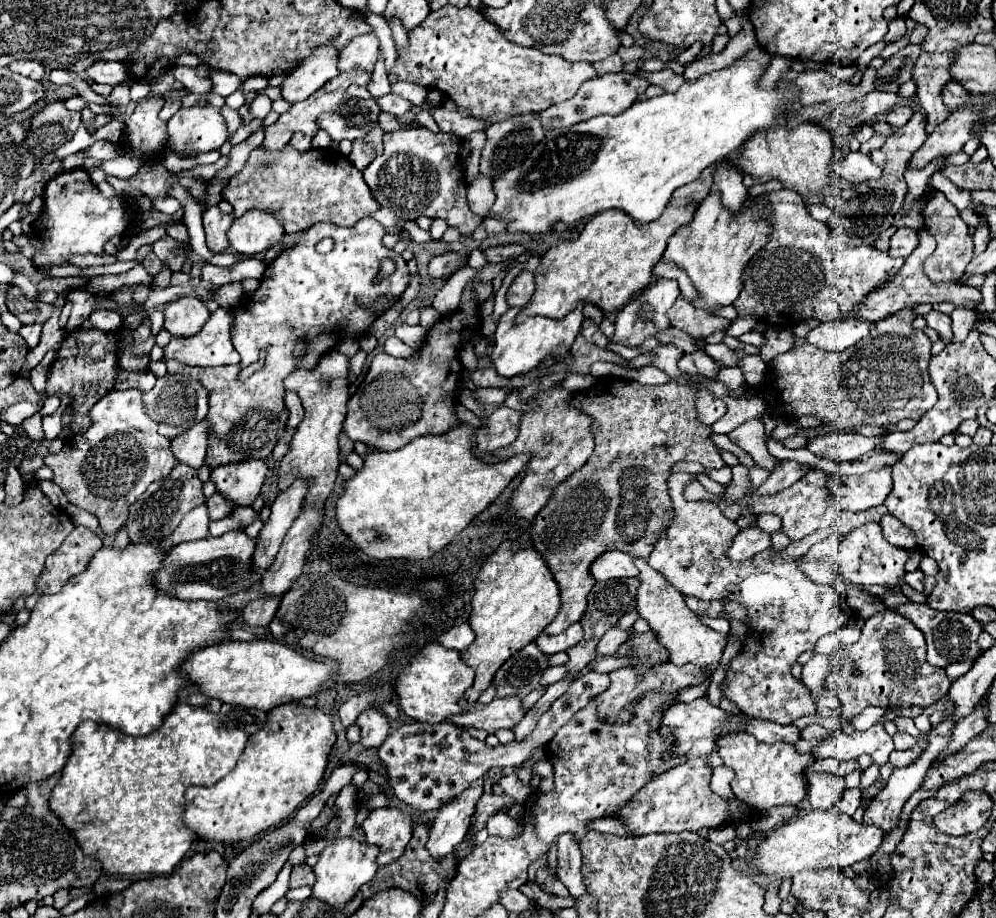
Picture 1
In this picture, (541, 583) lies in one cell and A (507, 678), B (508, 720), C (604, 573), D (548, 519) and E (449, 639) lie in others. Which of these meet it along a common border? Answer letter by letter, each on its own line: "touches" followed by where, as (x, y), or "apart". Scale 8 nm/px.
A: touches (509, 658)
B: touches (469, 702)
C: apart
D: touches (553, 578)
E: touches (473, 634)

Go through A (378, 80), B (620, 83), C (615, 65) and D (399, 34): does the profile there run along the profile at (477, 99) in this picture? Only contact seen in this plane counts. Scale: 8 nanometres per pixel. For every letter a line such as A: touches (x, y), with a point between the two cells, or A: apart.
A: touches (387, 77)
B: touches (571, 97)
C: touches (594, 69)
D: touches (406, 42)

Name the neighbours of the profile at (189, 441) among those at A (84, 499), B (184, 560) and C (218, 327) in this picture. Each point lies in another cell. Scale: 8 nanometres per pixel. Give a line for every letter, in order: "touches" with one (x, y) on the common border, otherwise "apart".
A: touches (172, 452)
B: apart
C: apart

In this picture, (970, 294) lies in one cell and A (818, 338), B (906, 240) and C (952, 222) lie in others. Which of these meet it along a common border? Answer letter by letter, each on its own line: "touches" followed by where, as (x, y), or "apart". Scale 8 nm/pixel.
A: touches (859, 320)
B: touches (917, 245)
C: touches (929, 256)

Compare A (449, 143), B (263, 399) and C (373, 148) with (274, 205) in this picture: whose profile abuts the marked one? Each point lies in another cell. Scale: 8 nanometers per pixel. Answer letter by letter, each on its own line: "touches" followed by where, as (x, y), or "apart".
A: touches (370, 190)
B: touches (336, 224)
C: touches (353, 165)

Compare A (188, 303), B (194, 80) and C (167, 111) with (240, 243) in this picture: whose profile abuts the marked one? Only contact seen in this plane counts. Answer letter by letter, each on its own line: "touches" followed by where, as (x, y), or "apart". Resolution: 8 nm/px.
A: apart
B: apart
C: apart

